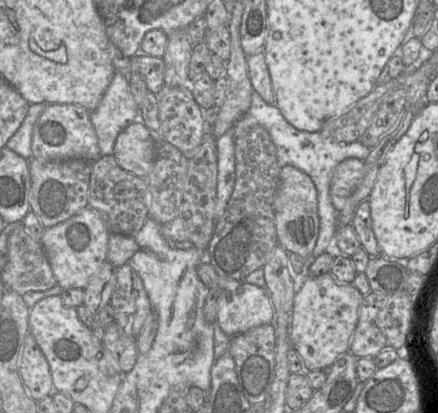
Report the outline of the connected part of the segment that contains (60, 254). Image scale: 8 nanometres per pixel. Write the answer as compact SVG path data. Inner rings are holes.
M90 206L61 223L45 228L42 244L57 283L63 289L86 288L107 260L109 234L105 222Z

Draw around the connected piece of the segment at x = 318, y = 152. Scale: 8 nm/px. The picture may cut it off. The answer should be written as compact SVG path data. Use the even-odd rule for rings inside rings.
M255 90L248 115L255 118L270 134L276 147L277 162L282 168L292 165L309 175L315 184L318 199L319 233L312 257L317 258L329 247L332 237L338 229L338 211L334 208L330 197L330 184L335 167L345 159L357 158L364 161L372 148L360 141L351 143L332 142L325 139L320 132L301 131L293 127L282 115L275 104L266 103Z

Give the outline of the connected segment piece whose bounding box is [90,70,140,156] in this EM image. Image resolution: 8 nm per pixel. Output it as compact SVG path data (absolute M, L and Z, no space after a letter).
M116 70L99 105L90 112L101 156L112 155L119 133L139 118L140 108L130 91L129 72Z

